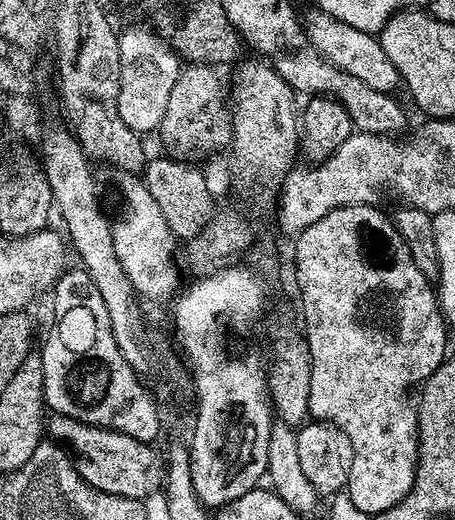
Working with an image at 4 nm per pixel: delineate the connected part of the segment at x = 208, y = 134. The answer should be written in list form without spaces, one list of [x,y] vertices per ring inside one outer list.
[[[193,62],[180,69],[173,88],[169,91],[169,101],[165,107],[165,116],[157,131],[158,137],[163,137],[167,145],[166,153],[173,158],[184,160],[200,160],[210,154],[226,151],[231,144],[231,111],[229,109],[229,91],[233,85],[230,73],[226,74],[224,67],[210,62]]]

